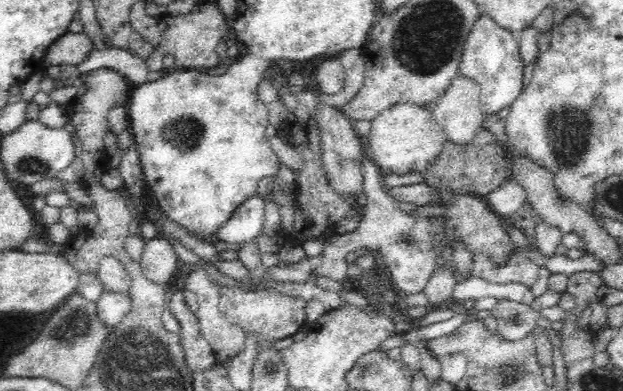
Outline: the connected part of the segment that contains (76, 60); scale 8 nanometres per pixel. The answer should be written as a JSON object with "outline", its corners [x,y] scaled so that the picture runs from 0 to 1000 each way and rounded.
{"outline":[[[104,84],[98,90],[72,136],[69,161],[75,171],[82,166],[130,166],[146,136],[149,136],[149,110],[136,84]]]}

